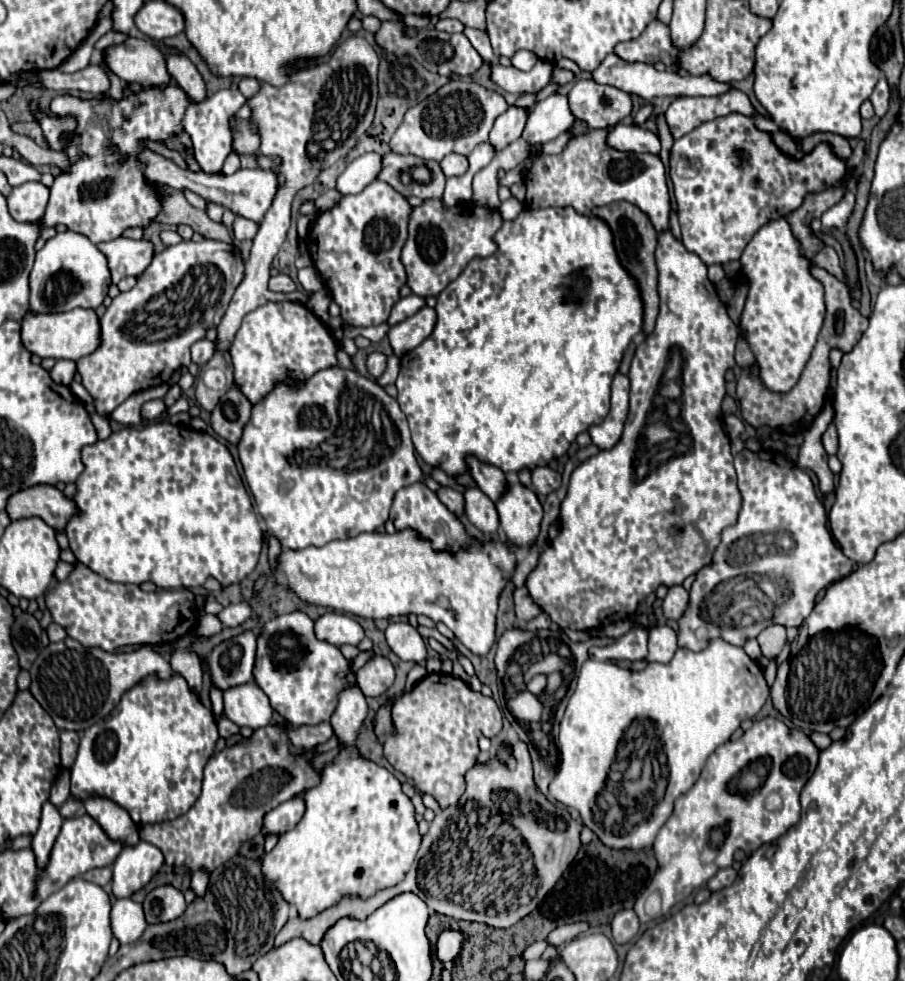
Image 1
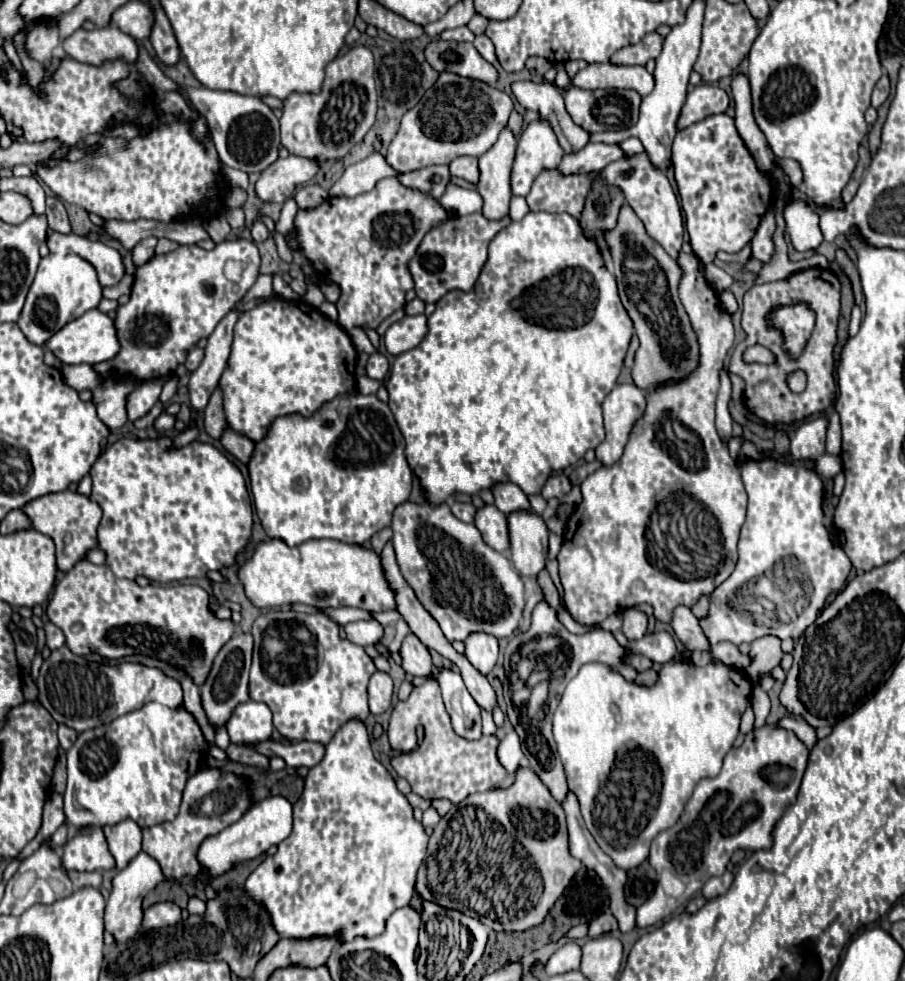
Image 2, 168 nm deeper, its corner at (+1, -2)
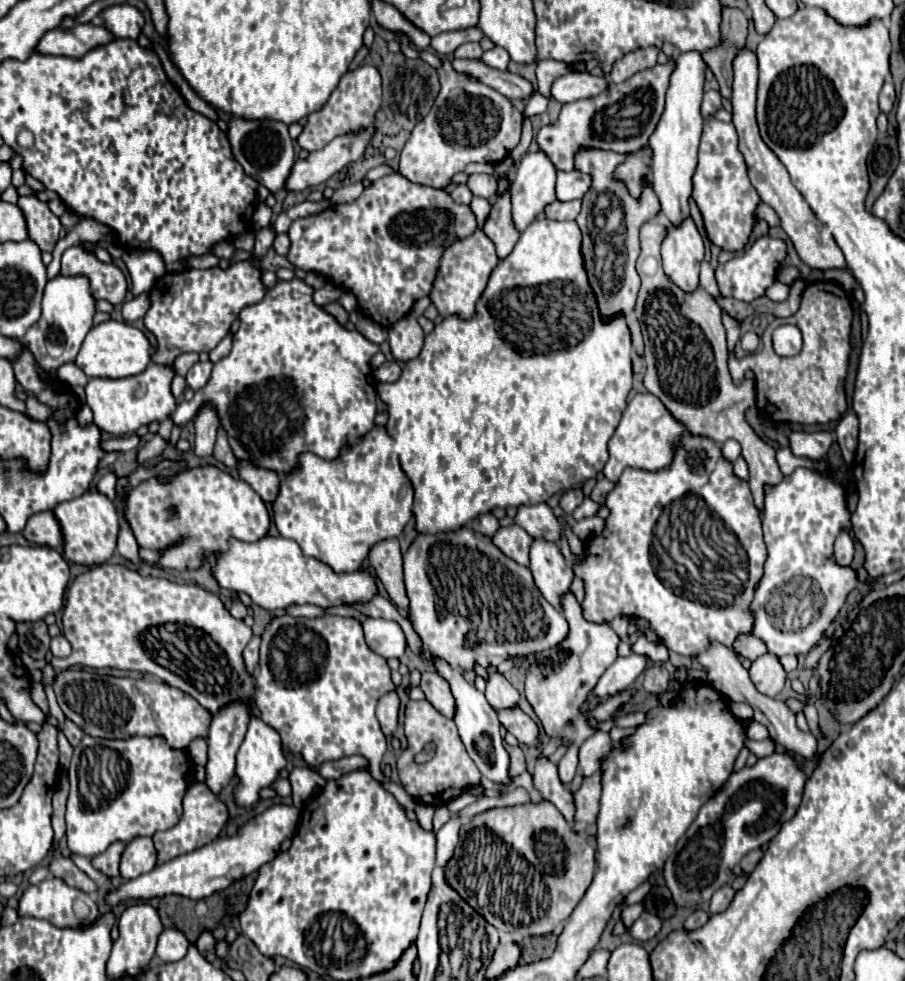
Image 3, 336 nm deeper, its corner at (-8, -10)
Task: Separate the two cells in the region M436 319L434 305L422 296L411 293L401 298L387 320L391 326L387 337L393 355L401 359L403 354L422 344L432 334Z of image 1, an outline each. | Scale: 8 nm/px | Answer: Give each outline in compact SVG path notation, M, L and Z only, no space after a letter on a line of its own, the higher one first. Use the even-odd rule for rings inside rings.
M411 293L410 296L401 298L398 303L395 304L393 310L391 310L387 324L394 326L394 324L406 320L409 316L418 313L419 310L428 303L428 300L425 300L422 296L418 296L414 293Z
M428 303L424 305L418 313L406 318L406 320L394 324L387 334L393 355L401 359L401 356L422 344L436 324L436 311L434 305Z

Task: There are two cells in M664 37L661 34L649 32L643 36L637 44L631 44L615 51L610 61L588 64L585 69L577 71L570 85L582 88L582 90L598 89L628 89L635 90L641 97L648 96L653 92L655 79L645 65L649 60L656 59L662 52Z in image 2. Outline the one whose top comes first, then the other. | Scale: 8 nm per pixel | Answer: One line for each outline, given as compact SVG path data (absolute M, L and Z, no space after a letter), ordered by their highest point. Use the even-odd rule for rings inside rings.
M649 32L637 44L631 44L615 51L610 62L618 65L641 65L645 67L649 60L656 59L662 52L664 37L661 34Z
M610 61L588 64L577 71L570 85L582 90L628 89L641 97L653 92L655 79L641 65L618 65Z

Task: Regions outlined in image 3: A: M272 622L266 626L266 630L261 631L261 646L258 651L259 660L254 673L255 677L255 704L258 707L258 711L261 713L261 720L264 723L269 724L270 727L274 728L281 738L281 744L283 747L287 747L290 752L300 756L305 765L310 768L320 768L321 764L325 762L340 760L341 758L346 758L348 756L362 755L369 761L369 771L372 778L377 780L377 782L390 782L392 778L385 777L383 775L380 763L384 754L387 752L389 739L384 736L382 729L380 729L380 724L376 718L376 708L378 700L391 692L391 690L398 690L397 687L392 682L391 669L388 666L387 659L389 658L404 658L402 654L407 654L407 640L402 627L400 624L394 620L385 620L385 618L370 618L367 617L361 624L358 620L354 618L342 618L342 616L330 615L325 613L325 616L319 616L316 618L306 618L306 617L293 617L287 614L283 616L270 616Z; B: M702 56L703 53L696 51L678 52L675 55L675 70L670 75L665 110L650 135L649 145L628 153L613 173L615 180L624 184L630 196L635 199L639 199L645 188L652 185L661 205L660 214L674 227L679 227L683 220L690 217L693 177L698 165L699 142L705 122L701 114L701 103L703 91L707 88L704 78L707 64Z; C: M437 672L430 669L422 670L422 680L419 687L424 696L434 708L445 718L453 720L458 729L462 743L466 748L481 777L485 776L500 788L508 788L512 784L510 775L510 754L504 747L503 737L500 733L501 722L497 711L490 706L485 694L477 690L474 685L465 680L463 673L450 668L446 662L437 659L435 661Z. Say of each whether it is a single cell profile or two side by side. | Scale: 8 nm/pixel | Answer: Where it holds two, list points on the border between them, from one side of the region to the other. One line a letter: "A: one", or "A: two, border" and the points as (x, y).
A: two, border (362, 624), (365, 643), (386, 659)
B: two, border (649, 144), (652, 153), (650, 160), (651, 184)
C: two, border (436, 672), (449, 685), (454, 698), (453, 719)

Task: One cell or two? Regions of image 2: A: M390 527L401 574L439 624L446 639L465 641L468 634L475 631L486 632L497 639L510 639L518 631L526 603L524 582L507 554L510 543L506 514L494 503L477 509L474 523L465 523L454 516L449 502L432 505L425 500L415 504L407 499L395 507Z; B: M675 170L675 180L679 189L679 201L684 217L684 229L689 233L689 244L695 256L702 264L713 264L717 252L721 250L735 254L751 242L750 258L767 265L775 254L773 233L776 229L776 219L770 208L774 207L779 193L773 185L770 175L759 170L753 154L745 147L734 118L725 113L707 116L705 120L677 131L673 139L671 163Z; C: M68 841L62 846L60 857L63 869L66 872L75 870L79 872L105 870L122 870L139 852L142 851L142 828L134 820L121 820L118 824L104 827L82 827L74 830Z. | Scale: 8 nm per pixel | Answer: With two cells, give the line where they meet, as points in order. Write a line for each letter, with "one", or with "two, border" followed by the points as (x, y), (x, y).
A: two, border (474, 523), (480, 536), (486, 543), (494, 549), (506, 553)
B: two, border (769, 210), (761, 218), (751, 241)
C: two, border (102, 827), (102, 834), (115, 862), (116, 869)

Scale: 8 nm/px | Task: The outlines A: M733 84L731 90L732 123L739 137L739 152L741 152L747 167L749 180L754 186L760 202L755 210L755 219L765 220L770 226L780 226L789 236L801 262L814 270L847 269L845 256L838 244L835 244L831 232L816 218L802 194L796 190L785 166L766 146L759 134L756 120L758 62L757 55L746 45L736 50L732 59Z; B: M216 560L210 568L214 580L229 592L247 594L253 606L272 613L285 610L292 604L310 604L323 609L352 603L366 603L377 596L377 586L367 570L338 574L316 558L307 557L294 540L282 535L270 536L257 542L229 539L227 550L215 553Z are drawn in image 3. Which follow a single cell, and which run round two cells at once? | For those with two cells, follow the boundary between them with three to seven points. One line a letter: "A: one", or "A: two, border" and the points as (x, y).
A: two, border (760, 201), (764, 201), (775, 211), (779, 225)
B: one

